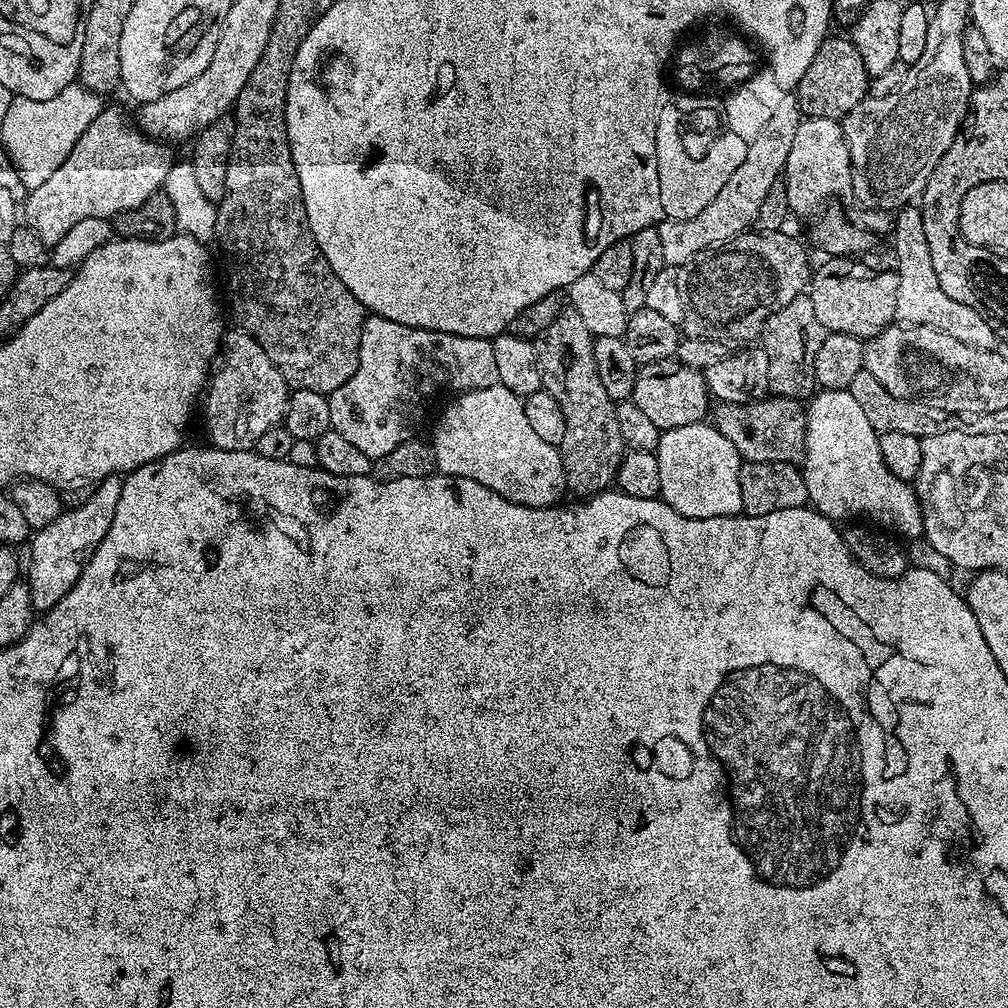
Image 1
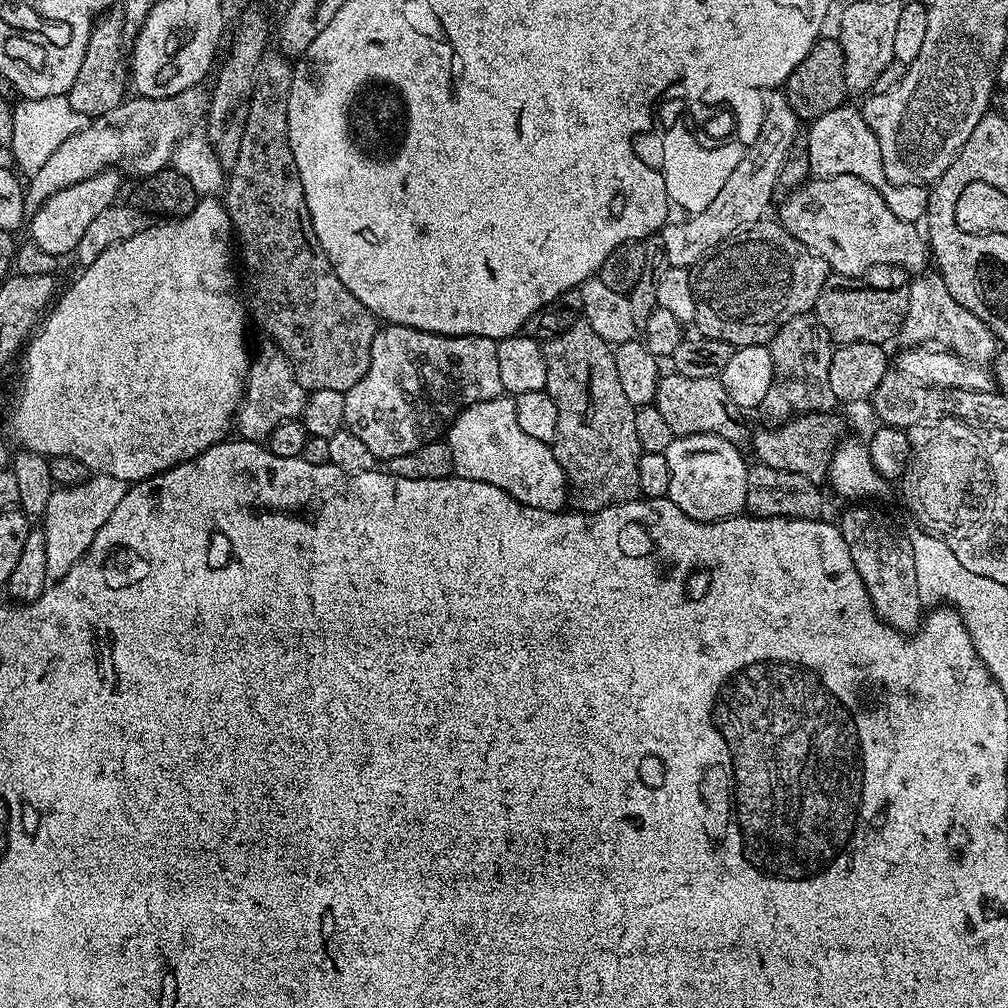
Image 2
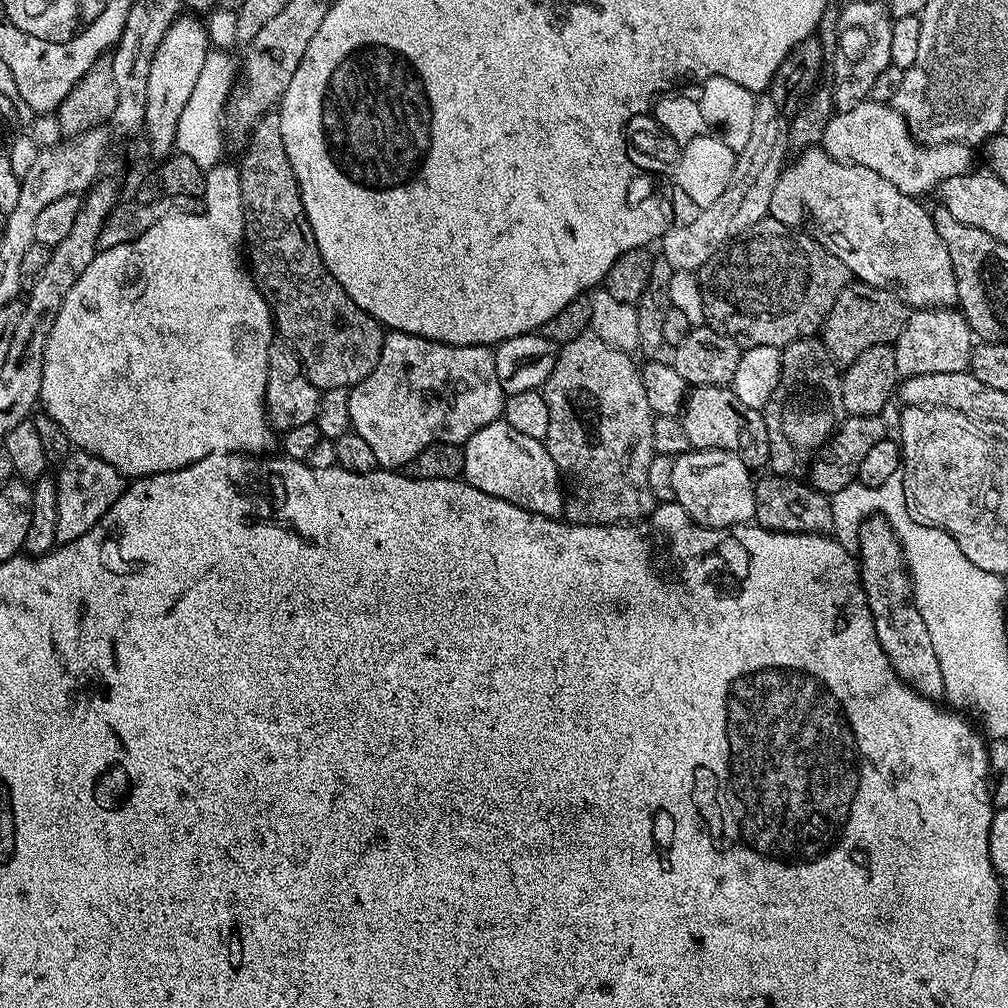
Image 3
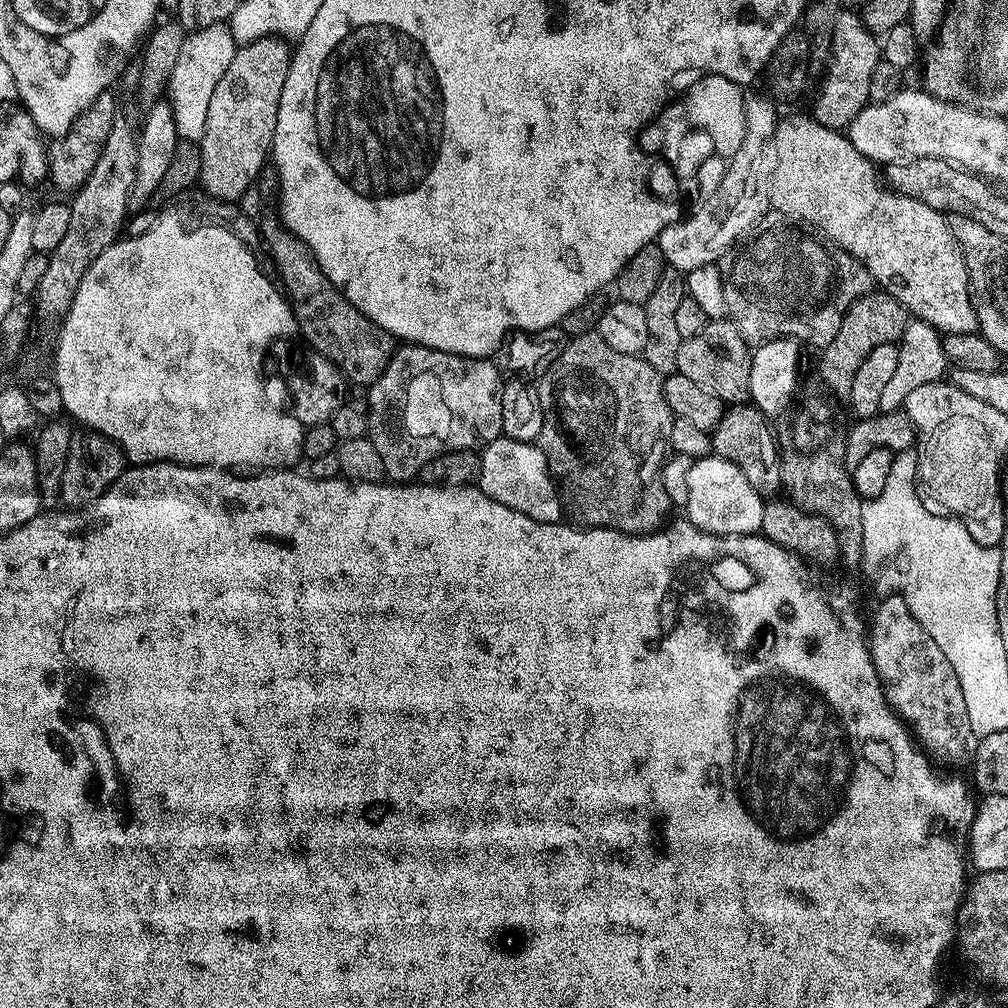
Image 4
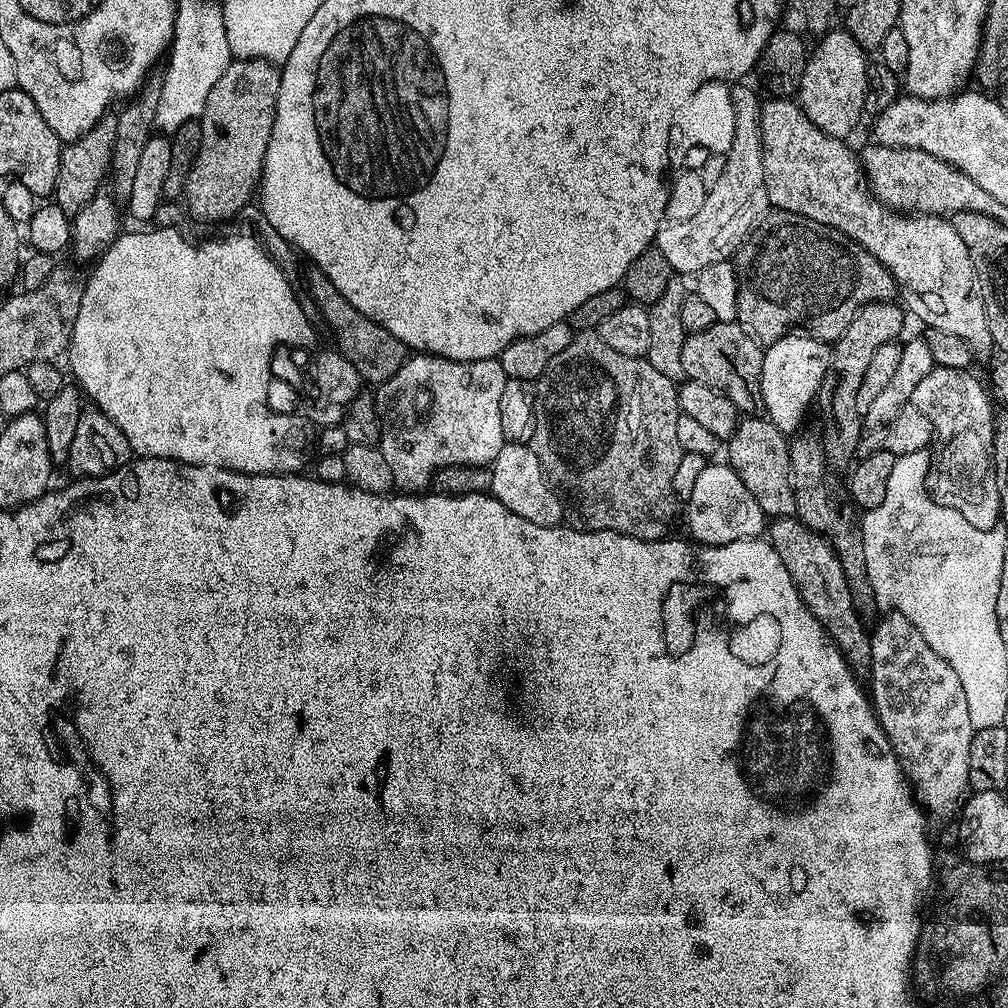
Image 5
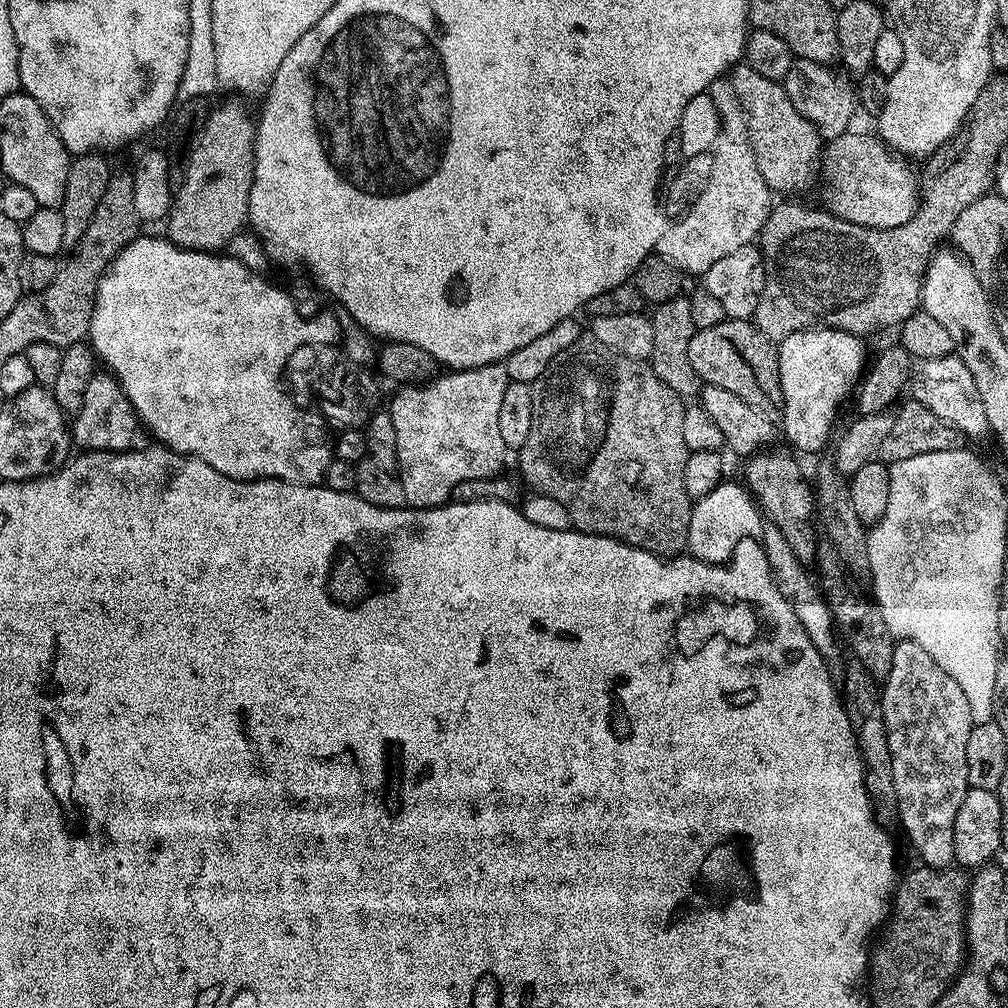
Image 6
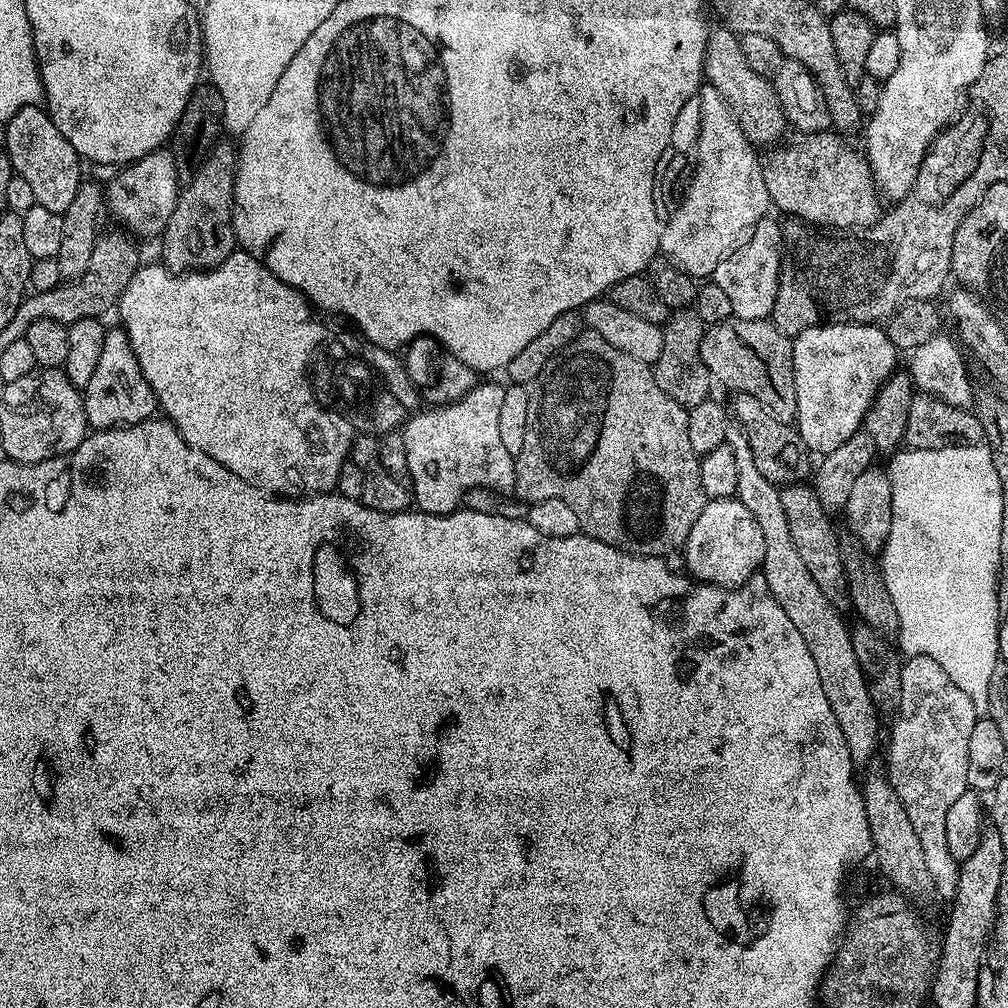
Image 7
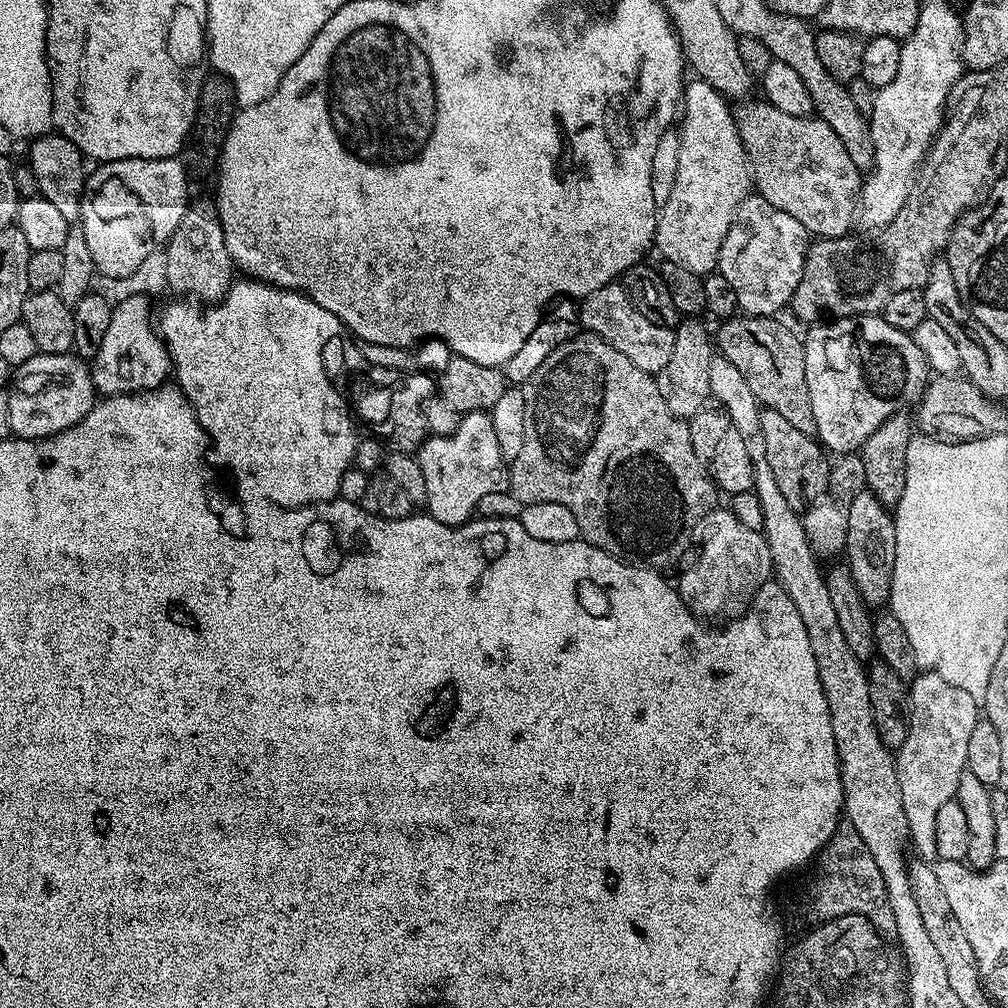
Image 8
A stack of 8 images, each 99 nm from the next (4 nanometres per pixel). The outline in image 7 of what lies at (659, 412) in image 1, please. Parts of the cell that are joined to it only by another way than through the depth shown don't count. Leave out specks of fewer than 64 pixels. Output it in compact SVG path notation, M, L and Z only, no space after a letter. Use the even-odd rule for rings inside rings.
M807 483L790 484L780 488L782 506L786 506L786 522L790 525L790 538L794 538L794 547L798 549L798 555L802 557L802 563L806 570L814 577L814 582L818 582L822 594L836 608L841 610L849 607L848 582L844 573L844 550L842 540L836 537L836 532L832 529L829 513L824 511L824 507L816 497L815 487Z

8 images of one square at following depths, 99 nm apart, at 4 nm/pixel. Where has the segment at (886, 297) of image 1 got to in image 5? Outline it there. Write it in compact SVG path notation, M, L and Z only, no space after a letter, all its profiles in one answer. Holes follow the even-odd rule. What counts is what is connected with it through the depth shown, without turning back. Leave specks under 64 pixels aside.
M879 300L867 304L846 326L843 334L834 341L832 361L824 375L820 387L818 408L824 415L822 443L829 465L833 469L851 469L860 446L860 437L865 431L862 409L858 406L858 390L862 390L862 380L866 378L866 368L870 358L874 358L881 346L893 343L904 328L906 312L899 303Z

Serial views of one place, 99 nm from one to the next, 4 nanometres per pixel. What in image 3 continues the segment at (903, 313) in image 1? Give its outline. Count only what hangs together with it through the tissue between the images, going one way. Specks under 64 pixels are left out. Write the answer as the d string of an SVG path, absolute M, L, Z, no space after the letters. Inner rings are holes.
M922 308L909 315L906 326L897 338L894 347L897 377L967 372L974 347L974 333L964 313L959 310Z

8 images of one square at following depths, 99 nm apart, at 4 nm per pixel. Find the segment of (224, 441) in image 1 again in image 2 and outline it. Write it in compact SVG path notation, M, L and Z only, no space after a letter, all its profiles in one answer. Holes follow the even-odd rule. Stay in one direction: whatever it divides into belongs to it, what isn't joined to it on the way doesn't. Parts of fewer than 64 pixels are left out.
M265 339L264 345L260 349L255 349L254 355L251 357L248 366L248 376L244 380L244 395L240 397L240 402L236 406L234 413L234 428L243 439L254 440L257 442L267 441L268 436L274 430L274 426L278 426L287 420L294 420L299 417L304 410L304 402L306 393L304 387L298 382L298 378L294 378L294 370L290 366L290 362L282 354L282 350L276 346L272 340Z

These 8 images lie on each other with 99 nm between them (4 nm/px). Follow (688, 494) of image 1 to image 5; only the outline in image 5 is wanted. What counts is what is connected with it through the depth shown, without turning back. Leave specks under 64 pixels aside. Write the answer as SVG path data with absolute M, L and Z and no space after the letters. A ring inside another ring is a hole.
M705 463L694 490L686 498L686 520L692 531L691 539L697 544L729 544L735 540L750 540L759 537L766 528L763 510L754 502L754 494L746 490L742 478L727 463Z

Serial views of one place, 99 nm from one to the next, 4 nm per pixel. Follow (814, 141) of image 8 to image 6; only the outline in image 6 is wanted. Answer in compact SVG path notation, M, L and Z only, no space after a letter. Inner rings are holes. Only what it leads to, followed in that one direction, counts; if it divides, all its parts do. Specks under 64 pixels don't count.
M849 130L838 138L827 141L823 149L826 172L828 168L828 176L832 179L832 189L828 192L828 204L826 203L827 211L846 222L867 228L897 228L910 222L910 218L914 218L916 207L920 204L917 173L915 176L908 165L911 163L901 153L892 151L879 135L867 136L864 132L856 131Z

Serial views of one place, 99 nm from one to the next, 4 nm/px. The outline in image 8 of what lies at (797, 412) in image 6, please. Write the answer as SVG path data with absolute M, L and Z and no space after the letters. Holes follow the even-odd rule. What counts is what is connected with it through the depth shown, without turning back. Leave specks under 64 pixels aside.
M883 315L845 316L809 327L807 332L803 337L806 390L810 390L810 410L814 410L815 435L829 453L855 453L882 422L905 411L907 404L915 405L928 386L930 369L922 350L909 333L890 326Z

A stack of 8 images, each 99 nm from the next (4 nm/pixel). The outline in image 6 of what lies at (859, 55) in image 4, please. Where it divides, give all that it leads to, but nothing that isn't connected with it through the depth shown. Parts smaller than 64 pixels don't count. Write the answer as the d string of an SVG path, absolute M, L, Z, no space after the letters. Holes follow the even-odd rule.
M793 59L790 74L782 81L794 110L818 130L821 141L838 138L853 127L852 119L858 113L858 92L847 75L835 72L835 67L819 64L814 60Z

